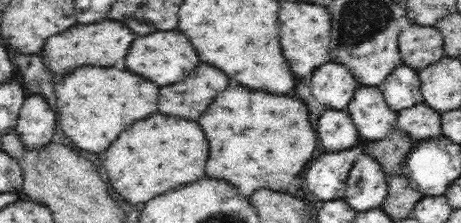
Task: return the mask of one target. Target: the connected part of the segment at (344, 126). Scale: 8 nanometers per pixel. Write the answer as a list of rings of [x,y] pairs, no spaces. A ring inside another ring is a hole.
[[[327,110],[319,118],[317,134],[321,138],[321,144],[331,152],[349,150],[361,138],[347,110]]]

